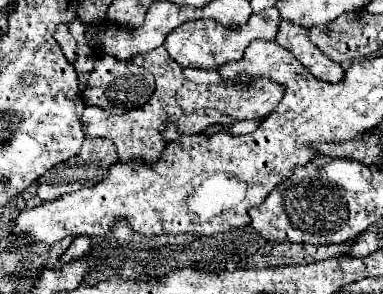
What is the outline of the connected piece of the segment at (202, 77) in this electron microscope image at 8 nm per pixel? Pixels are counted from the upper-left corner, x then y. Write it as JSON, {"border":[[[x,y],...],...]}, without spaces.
{"border":[[[186,67],[183,70],[185,77],[196,84],[216,84],[220,78],[218,72],[208,72],[208,70],[202,70],[199,68]]]}

